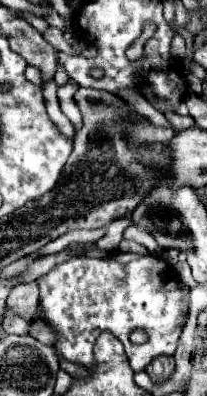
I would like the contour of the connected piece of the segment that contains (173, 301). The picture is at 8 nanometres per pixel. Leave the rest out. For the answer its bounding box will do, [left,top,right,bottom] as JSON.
[38,255,184,371]

